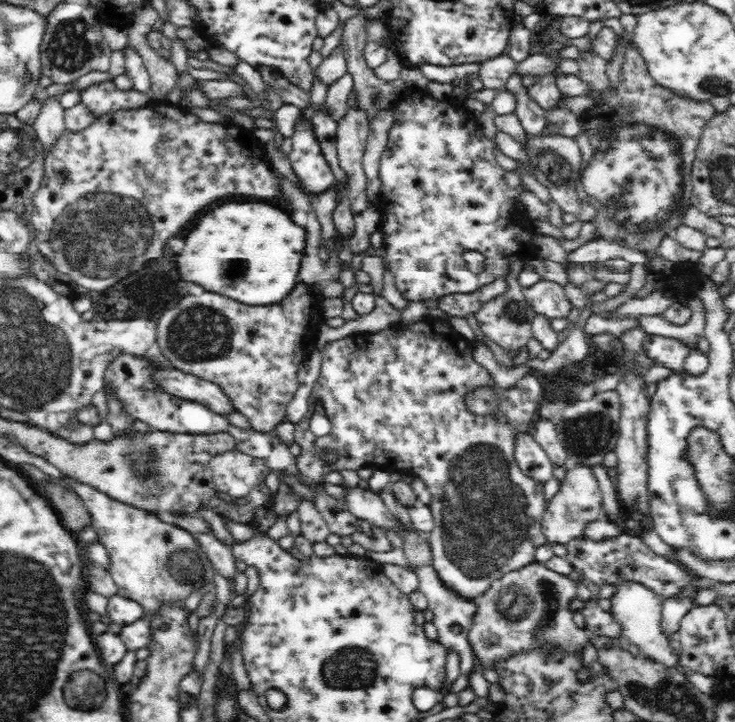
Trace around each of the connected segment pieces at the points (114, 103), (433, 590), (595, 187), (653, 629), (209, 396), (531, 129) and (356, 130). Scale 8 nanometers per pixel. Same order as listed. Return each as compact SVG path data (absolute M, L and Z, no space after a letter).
M112 81L100 85L92 85L82 92L82 104L86 104L93 117L108 114L108 112L133 111L147 107L153 103L149 94L130 90L122 92Z
M432 567L415 569L420 580L420 593L426 597L429 603L429 610L434 615L433 624L438 629L440 643L448 650L454 649L460 653L460 668L463 676L470 676L472 672L472 651L469 644L469 633L473 624L474 615L477 608L474 600L460 599L450 588L444 587L444 583L439 579L438 571Z
M628 41L627 46L623 47L620 80L616 88L609 87L603 93L588 91L583 95L598 103L593 103L592 108L578 115L582 132L573 139L586 166L575 181L575 189L580 201L598 209L598 214L589 221L596 227L593 240L615 241L643 253L654 252L665 238L683 225L685 212L693 205L692 171L697 160L699 138L704 124L717 113L707 101L685 97L680 92L657 84L634 42Z
M623 583L611 597L611 609L608 612L613 614L613 620L620 625L622 634L619 639L624 640L625 644L638 648L639 654L649 657L653 662L664 664L666 668L678 668L681 655L672 648L671 634L667 634L664 629L661 597L642 584Z
M153 364L153 370L155 370L153 374L156 381L160 381L162 387L170 394L203 404L208 410L224 418L238 412L234 403L217 384L185 374L180 370L161 370L155 364Z
M514 76L506 84L506 91L516 97L515 112L518 119L521 121L523 128L530 137L542 137L545 122L545 110L530 96L529 88L524 86L520 76Z
M354 90L349 96L348 104L349 110L344 115L344 118L338 122L336 130L336 149L340 167L346 172L348 179L350 179L347 199L349 200L351 211L356 215L360 214L360 212L364 212L371 204L364 193L366 177L364 168L362 167L362 160L369 136L371 115L367 112L366 108L360 108L358 106L359 98L357 98Z

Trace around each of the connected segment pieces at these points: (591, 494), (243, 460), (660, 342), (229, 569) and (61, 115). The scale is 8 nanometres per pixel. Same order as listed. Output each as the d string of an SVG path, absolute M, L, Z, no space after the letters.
M582 465L567 468L564 479L560 482L558 494L547 503L541 522L541 531L546 535L547 542L564 544L566 541L583 535L583 528L588 522L602 516L602 495L594 469Z
M237 449L210 459L209 469L221 493L234 498L246 496L260 482L265 482L271 468L264 459L250 456Z
M648 334L642 342L642 351L646 356L653 358L659 366L680 371L691 348L688 343L678 338Z
M198 534L194 536L198 539L198 544L203 545L204 553L208 554L209 560L214 565L214 569L218 575L224 577L226 581L234 586L239 576L238 566L236 565L236 557L232 554L231 547L222 543L219 539L212 538L211 534Z
M55 95L48 96L42 105L40 115L36 118L33 127L45 151L48 152L61 132L66 130L65 109L60 98Z

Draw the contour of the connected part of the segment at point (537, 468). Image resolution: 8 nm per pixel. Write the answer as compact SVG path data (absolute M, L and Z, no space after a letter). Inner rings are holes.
M520 432L515 438L515 459L526 476L533 477L540 484L553 478L553 464L549 456L530 432Z

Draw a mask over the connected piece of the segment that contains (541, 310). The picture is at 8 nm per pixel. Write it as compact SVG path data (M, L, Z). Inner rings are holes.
M543 281L529 289L524 288L524 294L534 312L548 319L568 318L572 316L572 301L568 299L564 289L556 283Z

